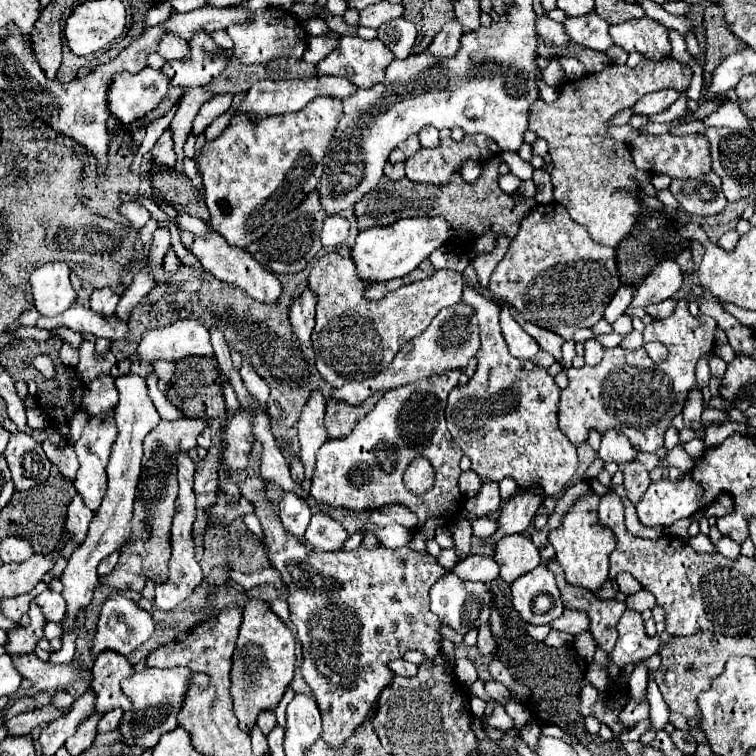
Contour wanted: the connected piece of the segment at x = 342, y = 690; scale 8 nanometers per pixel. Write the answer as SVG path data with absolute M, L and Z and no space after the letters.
M252 450L248 452L246 480L240 486L240 492L254 506L264 530L264 544L268 546L268 558L272 566L280 572L284 586L288 588L288 610L290 620L296 626L298 638L302 642L304 662L300 666L304 680L314 692L314 698L320 706L324 732L322 740L330 746L344 744L352 736L352 730L364 722L372 710L374 700L380 690L394 678L388 670L388 662L402 658L408 650L420 650L427 658L433 660L440 652L440 620L430 612L428 590L430 586L446 574L446 570L436 562L428 552L416 552L410 546L402 548L358 548L352 552L320 552L310 550L306 544L298 542L290 532L284 530L278 514L272 508L272 502L264 496L266 480L260 474L260 460L254 458Z

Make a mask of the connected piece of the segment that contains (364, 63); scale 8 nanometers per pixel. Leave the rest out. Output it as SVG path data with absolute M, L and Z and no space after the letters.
M342 36L338 46L322 60L316 64L318 76L344 76L348 78L354 86L360 88L372 88L378 82L384 82L384 70L392 62L392 54L388 54L388 48L382 46L378 38L374 40L362 40L358 36Z

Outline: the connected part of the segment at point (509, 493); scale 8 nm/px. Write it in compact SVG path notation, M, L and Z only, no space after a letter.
M504 478L504 480L500 482L500 498L502 498L502 500L512 498L516 492L518 492L518 484L516 484L512 478Z

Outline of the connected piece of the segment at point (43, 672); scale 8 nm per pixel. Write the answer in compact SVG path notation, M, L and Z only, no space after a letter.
M22 654L22 656L12 656L12 662L16 670L32 684L34 690L38 692L56 692L68 688L72 682L86 678L92 682L90 668L82 668L76 662L68 664L50 664L42 662L36 654Z

